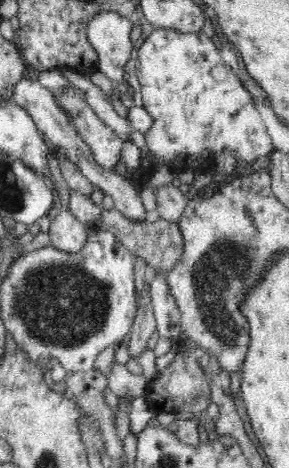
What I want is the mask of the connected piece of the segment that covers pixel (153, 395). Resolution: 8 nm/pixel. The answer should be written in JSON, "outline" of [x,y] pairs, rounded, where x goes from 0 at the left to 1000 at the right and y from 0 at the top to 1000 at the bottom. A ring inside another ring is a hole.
{"outline":[[[609,746],[599,771],[554,793],[533,812],[512,816],[498,846],[516,878],[536,878],[543,885],[661,878],[685,889],[730,859],[723,827],[723,812],[699,801],[682,769]]]}

